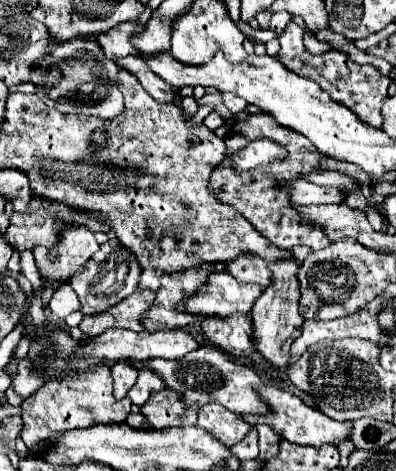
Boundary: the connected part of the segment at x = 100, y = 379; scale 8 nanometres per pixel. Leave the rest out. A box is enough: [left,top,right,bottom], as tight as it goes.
[22,365,132,449]

